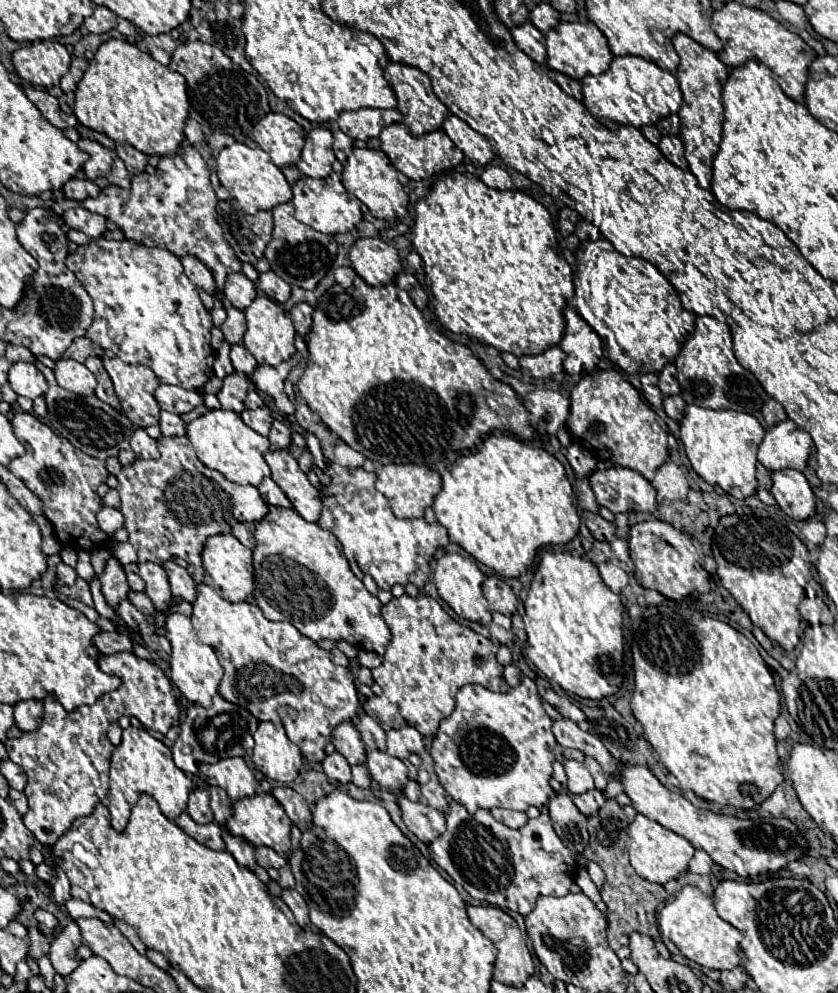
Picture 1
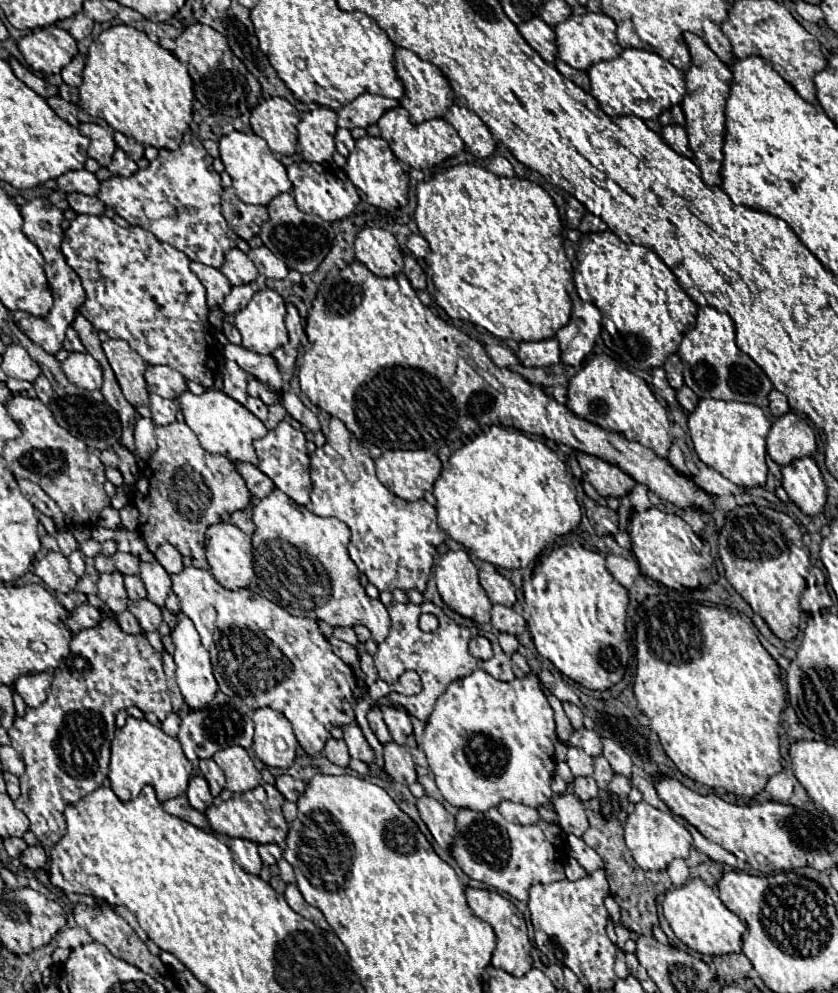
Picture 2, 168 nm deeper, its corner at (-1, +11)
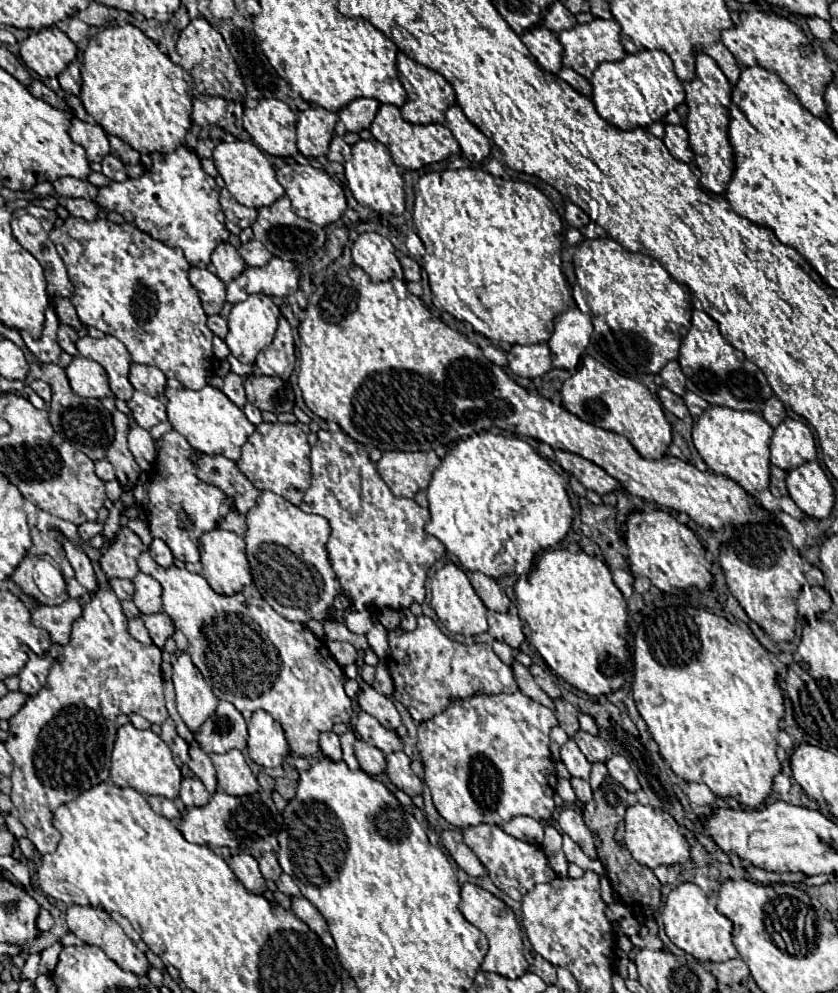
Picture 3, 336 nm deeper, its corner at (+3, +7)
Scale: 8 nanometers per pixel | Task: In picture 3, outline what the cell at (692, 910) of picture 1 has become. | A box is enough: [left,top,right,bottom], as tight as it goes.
[662,883,738,961]

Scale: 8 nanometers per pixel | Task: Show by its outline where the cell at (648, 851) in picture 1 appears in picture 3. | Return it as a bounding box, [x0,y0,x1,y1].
[624,805,690,869]

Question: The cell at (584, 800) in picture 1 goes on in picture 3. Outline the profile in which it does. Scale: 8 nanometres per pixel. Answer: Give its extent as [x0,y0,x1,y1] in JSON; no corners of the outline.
[570,779,592,803]

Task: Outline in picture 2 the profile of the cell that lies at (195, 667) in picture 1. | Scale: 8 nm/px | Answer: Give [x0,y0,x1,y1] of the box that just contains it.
[172,613,218,709]

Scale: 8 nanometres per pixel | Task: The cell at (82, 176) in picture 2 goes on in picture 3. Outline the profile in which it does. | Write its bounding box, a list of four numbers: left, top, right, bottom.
[52,177,98,201]

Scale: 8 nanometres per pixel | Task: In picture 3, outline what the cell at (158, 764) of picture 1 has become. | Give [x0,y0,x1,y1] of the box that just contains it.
[110,723,182,799]

